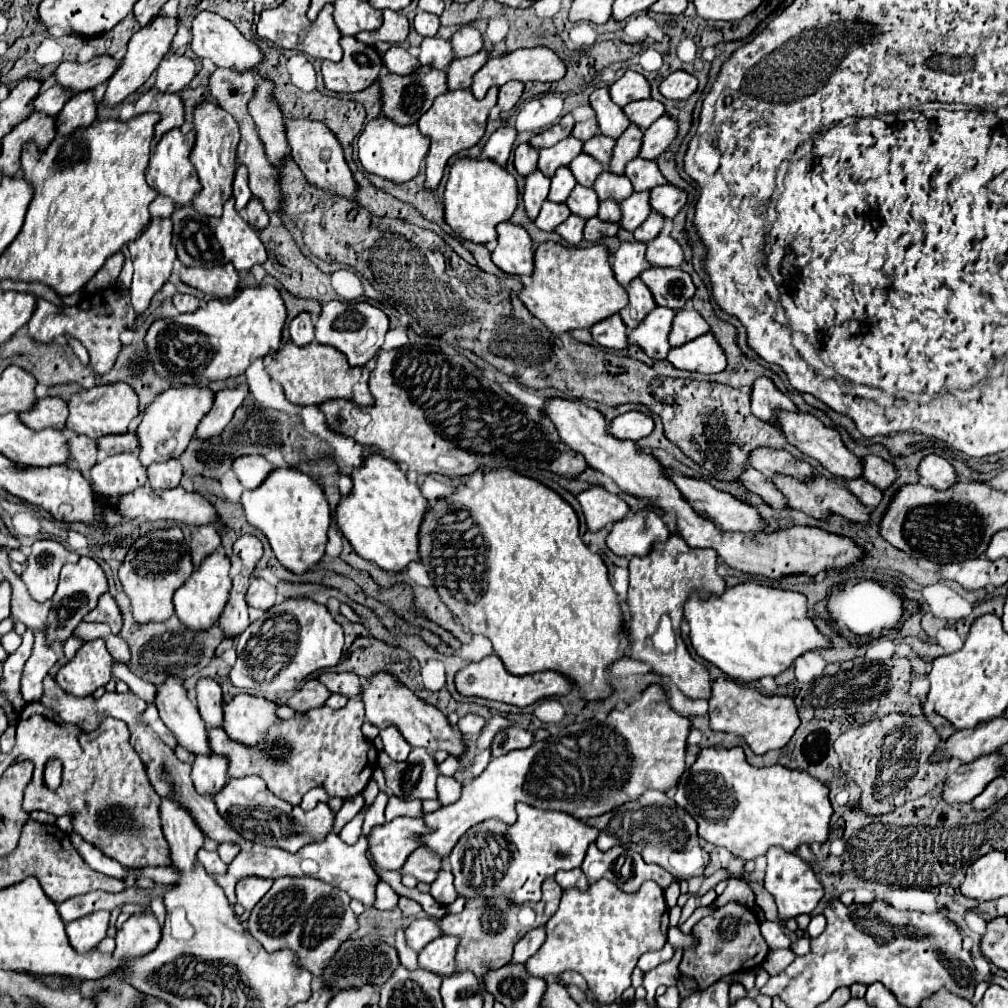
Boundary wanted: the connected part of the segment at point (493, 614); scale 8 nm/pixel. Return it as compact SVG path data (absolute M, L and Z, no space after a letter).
M494 470L484 474L484 486L480 490L474 490L470 486L458 486L450 496L438 498L436 504L430 504L426 510L426 516L420 524L418 532L418 550L420 560L426 566L430 580L434 582L442 602L450 608L450 612L460 620L464 628L468 628L472 634L482 634L492 640L494 652L502 658L506 670L516 676L544 672L544 670L556 670L566 674L582 692L586 700L600 700L610 694L610 686L606 680L606 666L620 658L624 652L620 650L620 632L622 632L622 606L616 598L616 592L612 590L612 584L608 580L608 568L604 560L598 554L592 554L588 546L580 538L580 522L574 512L574 508L552 488L544 486L542 482L536 482L528 476L522 476L514 470Z

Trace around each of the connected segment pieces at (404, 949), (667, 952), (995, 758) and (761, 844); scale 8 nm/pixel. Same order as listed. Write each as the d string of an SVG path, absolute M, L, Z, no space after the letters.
M402 930L396 934L396 944L394 944L394 946L396 946L396 950L398 950L400 964L406 966L406 968L410 968L410 970L416 970L416 968L418 968L418 954L406 946L406 942L404 942L404 932L402 932Z
M666 944L662 950L642 954L642 956L640 956L640 960L638 960L638 968L640 968L640 970L644 970L644 972L650 972L650 970L654 970L656 966L660 966L660 964L668 962L672 956L674 956L674 948L672 948L670 944Z
M996 752L976 758L970 764L958 766L944 782L942 800L948 804L972 802L986 788L986 784L996 778L1000 766L1002 766L1002 758Z
M740 746L730 750L702 748L696 762L682 774L674 800L698 822L698 834L704 840L714 846L728 848L742 860L752 860L760 854L766 854L770 846L782 846L784 850L794 852L800 844L822 844L828 838L828 822L832 816L828 788L822 782L818 782L810 774L788 770L780 764L768 768L750 766Z

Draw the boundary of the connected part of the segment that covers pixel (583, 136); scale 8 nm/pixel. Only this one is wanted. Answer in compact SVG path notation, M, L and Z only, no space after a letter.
M586 120L586 122L578 122L578 124L574 126L572 136L584 142L584 140L592 138L596 132L598 132L598 122L596 122L596 120Z

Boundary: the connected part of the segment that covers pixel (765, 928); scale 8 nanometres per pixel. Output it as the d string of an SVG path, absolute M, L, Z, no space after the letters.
M778 922L762 924L760 930L770 950L776 950L776 948L788 948L788 946L790 946L790 940L786 940L786 934L782 932L782 928L780 928Z

